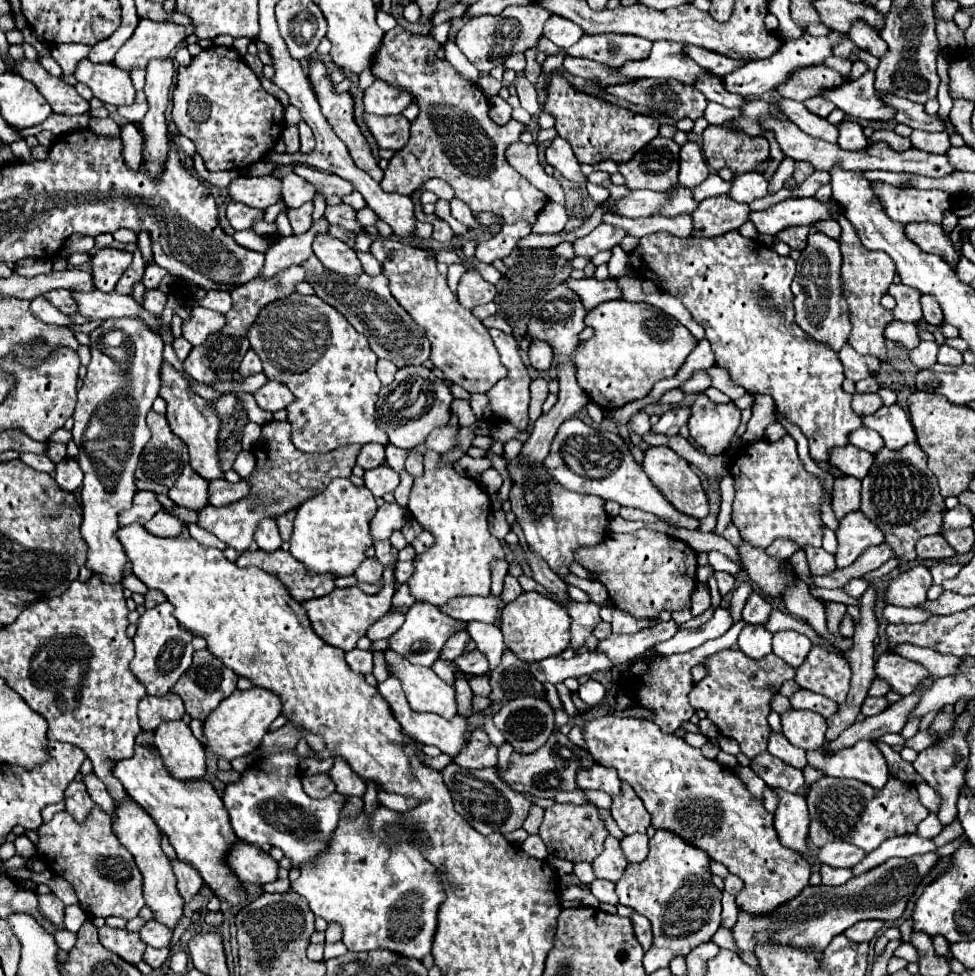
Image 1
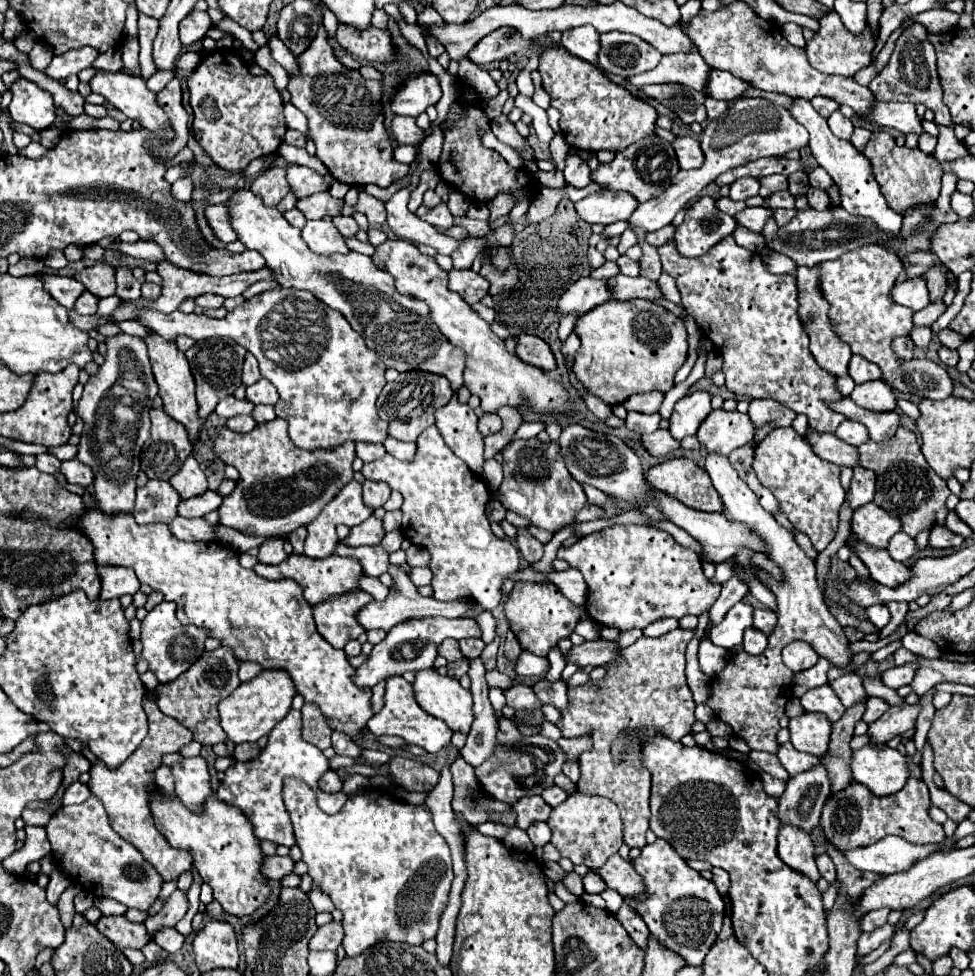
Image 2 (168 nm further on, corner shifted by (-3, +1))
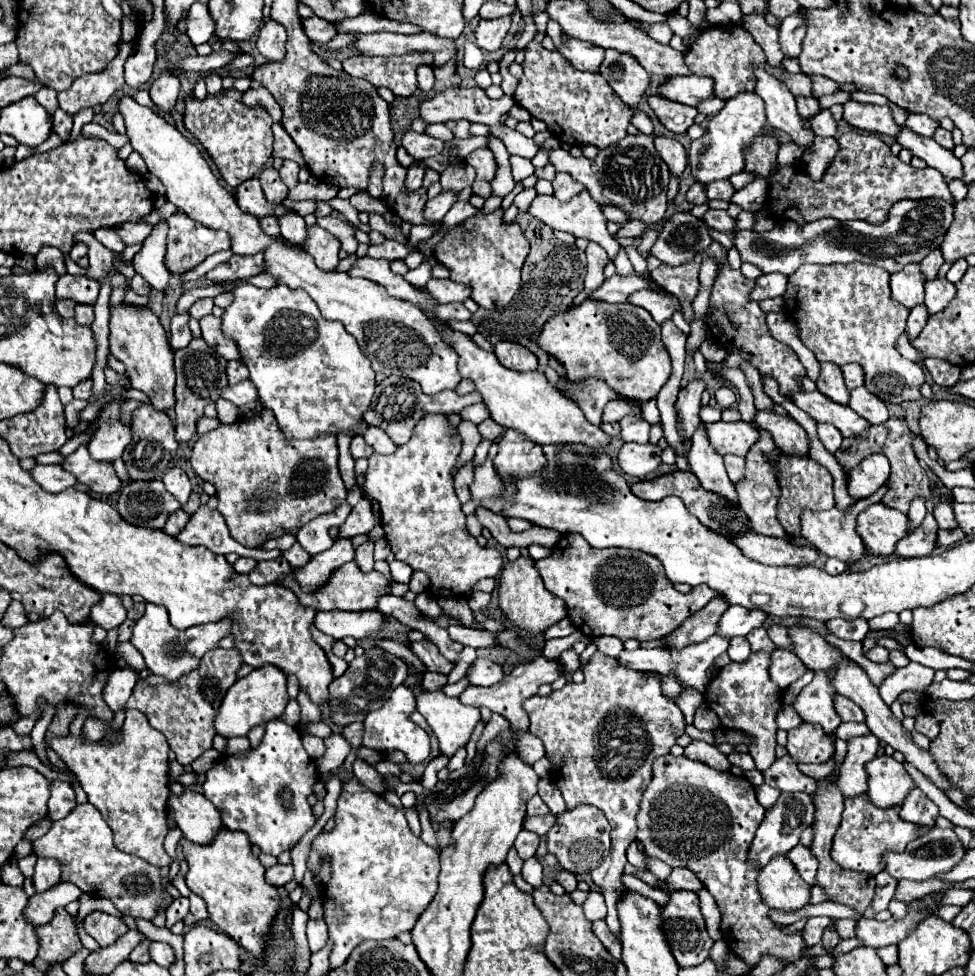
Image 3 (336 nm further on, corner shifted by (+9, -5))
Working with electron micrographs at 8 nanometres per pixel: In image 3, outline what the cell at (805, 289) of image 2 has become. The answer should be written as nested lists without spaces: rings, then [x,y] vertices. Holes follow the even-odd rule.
[[[824,362],[820,366],[820,378],[818,378],[818,390],[822,394],[826,394],[830,400],[838,402],[838,404],[848,404],[848,388],[844,386],[844,378],[842,378],[842,370],[838,364],[832,362]]]

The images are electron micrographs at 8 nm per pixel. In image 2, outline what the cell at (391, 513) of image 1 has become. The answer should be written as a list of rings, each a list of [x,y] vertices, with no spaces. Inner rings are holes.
[[[370,516],[368,520],[364,520],[360,526],[354,526],[350,530],[350,534],[342,540],[342,544],[346,546],[352,546],[352,548],[358,548],[358,546],[374,546],[374,544],[380,544],[384,536],[384,530],[382,530],[382,522],[376,518],[376,516]]]

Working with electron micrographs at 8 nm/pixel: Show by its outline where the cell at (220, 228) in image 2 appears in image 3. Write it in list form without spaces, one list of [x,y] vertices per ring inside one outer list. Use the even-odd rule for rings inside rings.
[[[176,212],[168,218],[168,250],[166,250],[166,266],[174,274],[182,274],[186,270],[196,268],[206,256],[228,250],[230,238],[226,232],[216,232],[196,224],[184,212]]]

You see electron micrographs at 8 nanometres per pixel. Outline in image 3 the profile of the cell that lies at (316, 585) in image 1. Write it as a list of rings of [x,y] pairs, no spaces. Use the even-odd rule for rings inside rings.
[[[348,562],[348,564],[340,566],[336,572],[332,572],[332,576],[328,578],[328,584],[324,584],[316,592],[304,592],[298,586],[294,568],[292,568],[292,572],[288,576],[280,576],[280,580],[278,580],[278,584],[290,588],[298,596],[302,606],[314,608],[316,612],[328,612],[328,610],[372,610],[372,608],[376,608],[378,596],[388,594],[388,584],[390,582],[392,582],[392,576],[382,576],[376,570],[370,572],[370,574],[362,574],[360,568],[354,562]]]

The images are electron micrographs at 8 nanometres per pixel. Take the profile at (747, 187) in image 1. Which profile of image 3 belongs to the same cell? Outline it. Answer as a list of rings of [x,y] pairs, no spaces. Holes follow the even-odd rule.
[[[714,180],[714,182],[710,182],[710,184],[706,184],[706,194],[708,194],[708,198],[712,200],[712,198],[722,198],[722,200],[732,200],[732,196],[734,196],[734,186],[730,184],[730,180]]]

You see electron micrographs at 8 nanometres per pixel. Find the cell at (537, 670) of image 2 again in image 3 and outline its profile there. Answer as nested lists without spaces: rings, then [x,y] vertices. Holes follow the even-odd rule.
[[[476,658],[474,664],[466,672],[472,686],[494,686],[498,684],[506,674],[504,668],[488,658]]]

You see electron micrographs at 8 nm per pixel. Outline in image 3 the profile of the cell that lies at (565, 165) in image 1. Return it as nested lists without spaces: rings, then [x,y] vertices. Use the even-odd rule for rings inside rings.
[[[566,172],[556,174],[556,178],[552,180],[552,186],[554,186],[554,196],[558,200],[570,200],[572,196],[576,196],[584,188],[576,180],[572,180],[572,176],[568,176]]]

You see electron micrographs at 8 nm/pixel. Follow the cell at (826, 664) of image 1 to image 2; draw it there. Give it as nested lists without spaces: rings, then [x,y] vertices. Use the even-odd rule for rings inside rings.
[[[844,674],[844,676],[840,676],[838,680],[830,682],[830,686],[832,686],[832,690],[838,694],[838,698],[842,700],[842,704],[844,704],[846,708],[850,708],[850,706],[854,706],[856,702],[868,698],[868,694],[866,694],[866,690],[864,690],[864,686],[862,686],[862,680],[860,680],[856,674]]]

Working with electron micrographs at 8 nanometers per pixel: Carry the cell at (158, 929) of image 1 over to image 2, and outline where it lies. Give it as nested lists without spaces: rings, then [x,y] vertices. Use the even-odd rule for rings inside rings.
[[[164,928],[158,934],[154,934],[154,942],[160,944],[166,952],[174,954],[174,952],[178,952],[182,948],[184,936],[180,932],[176,932],[176,928]]]

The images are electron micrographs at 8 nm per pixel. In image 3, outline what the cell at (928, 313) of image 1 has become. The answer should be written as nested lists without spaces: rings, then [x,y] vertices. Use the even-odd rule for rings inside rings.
[[[938,248],[932,250],[932,252],[920,262],[920,266],[922,266],[922,274],[924,274],[924,280],[934,280],[936,274],[938,274],[938,268],[940,268],[942,264],[944,264],[944,258],[942,258],[940,250],[938,250]]]

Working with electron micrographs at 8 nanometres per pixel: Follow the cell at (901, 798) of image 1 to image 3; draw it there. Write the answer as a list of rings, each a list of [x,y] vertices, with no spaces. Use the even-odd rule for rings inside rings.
[[[866,794],[846,798],[842,822],[836,830],[832,850],[830,850],[830,856],[834,858],[834,862],[840,864],[842,868],[858,870],[858,872],[870,872],[872,876],[876,876],[884,868],[882,854],[886,850],[902,852],[908,842],[928,834],[926,828],[916,828],[916,824],[908,824],[906,820],[900,820],[898,812],[900,812],[900,806],[886,808],[886,810],[872,806]]]

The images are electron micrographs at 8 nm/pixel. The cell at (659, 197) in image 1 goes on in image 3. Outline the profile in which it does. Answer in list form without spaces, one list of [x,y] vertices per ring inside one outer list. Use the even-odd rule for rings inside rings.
[[[582,190],[578,196],[574,196],[570,202],[560,202],[556,200],[554,196],[536,196],[532,206],[530,206],[530,214],[542,222],[546,222],[548,226],[552,226],[554,230],[562,230],[562,232],[570,232],[574,234],[576,238],[586,238],[586,240],[592,240],[592,242],[598,242],[606,252],[608,252],[608,258],[614,260],[618,250],[620,250],[620,244],[610,236],[610,232],[606,230],[606,216],[602,212],[602,206],[592,200],[592,196],[588,196],[588,190]]]

